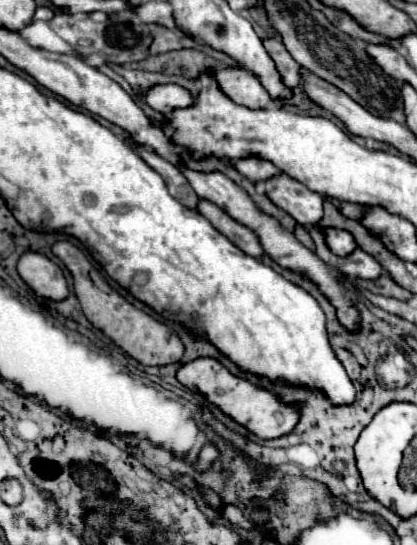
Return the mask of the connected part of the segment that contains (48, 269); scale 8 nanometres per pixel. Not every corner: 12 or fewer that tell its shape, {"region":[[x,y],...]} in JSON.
{"region":[[24,252],[18,274],[38,296],[68,296],[60,266],[40,252]]}

